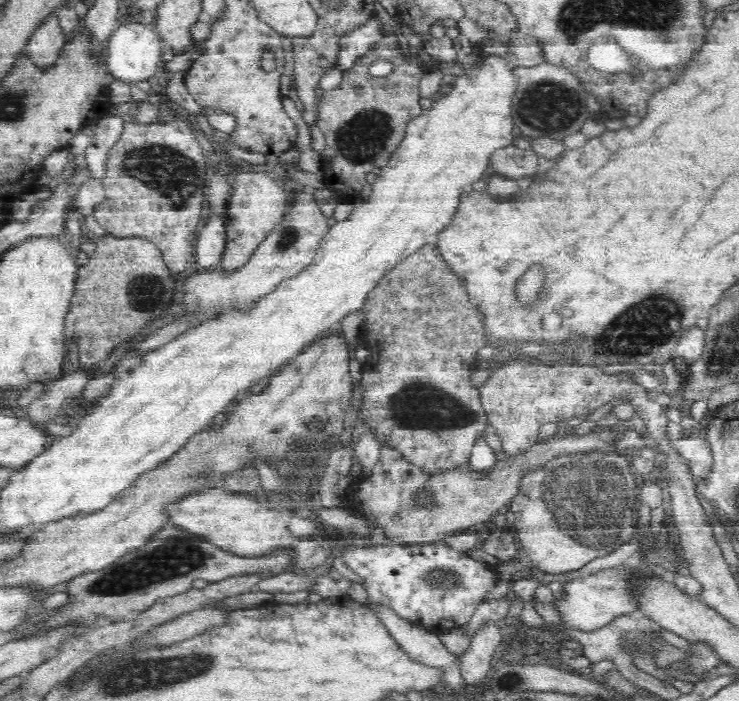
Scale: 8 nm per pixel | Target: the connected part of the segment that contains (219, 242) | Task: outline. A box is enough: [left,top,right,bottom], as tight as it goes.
[195,214,227,270]

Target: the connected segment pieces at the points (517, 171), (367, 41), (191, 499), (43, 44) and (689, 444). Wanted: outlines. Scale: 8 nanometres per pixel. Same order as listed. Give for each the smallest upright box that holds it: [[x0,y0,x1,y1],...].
[[489,145,540,179],[334,14,387,70],[164,486,293,557],[24,16,68,70],[671,409,722,478]]

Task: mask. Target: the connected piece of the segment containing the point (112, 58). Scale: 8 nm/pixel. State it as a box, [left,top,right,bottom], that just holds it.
[106,22,161,83]

